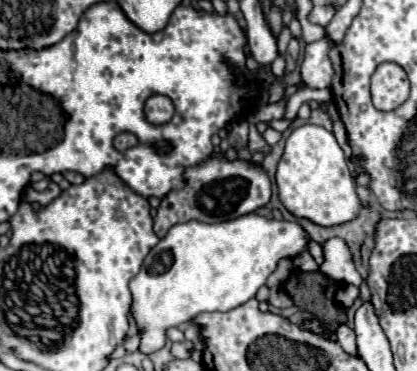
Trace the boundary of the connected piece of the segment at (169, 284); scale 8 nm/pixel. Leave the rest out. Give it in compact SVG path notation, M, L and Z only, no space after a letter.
M249 213L231 221L187 221L173 225L149 251L141 271L131 279L131 315L141 333L143 355L163 349L167 329L193 321L203 311L231 311L255 297L283 257L305 251L309 235L291 221L267 219Z

